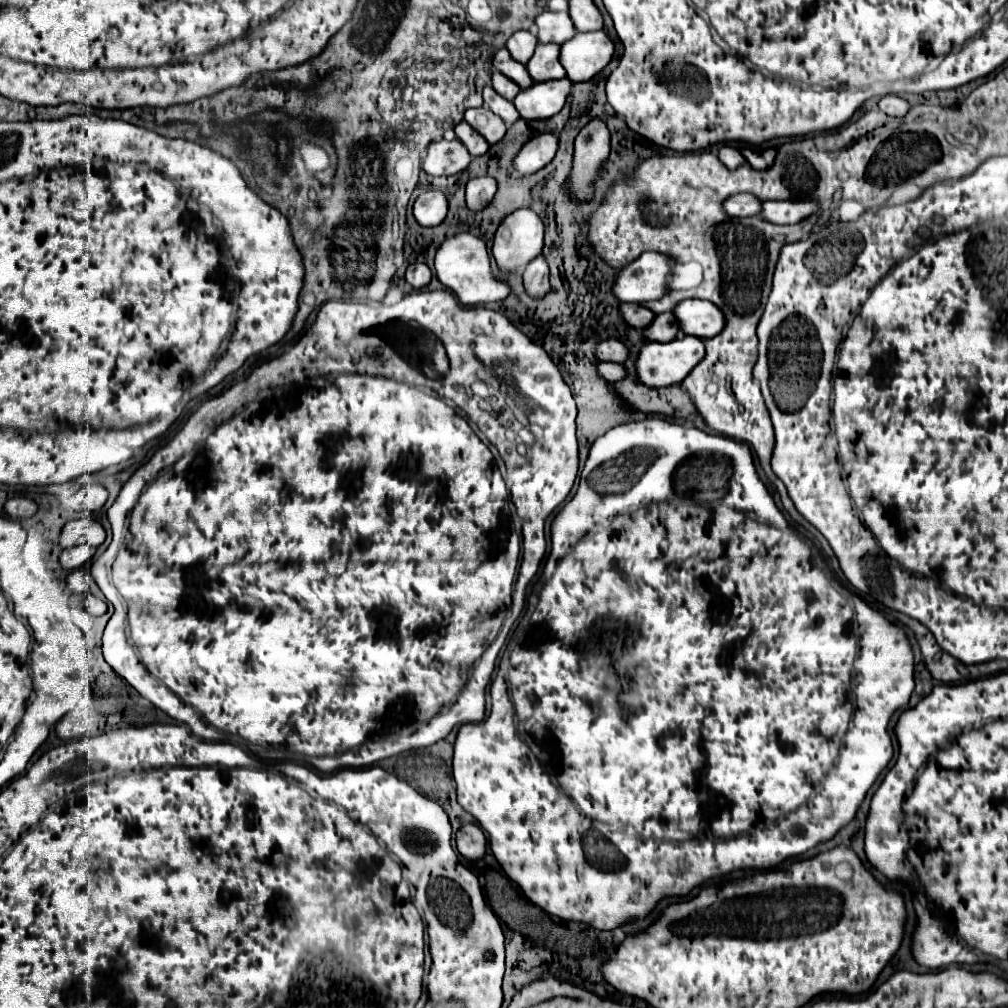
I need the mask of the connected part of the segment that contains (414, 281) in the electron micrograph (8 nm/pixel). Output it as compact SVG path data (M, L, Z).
M409 264L405 278L413 288L423 288L431 282L431 270L427 264Z

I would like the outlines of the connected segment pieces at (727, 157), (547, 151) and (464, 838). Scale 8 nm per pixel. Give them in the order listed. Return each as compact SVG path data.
M723 146L723 148L717 152L717 156L719 156L719 160L721 160L725 166L729 166L731 170L739 168L741 164L745 164L743 154L741 154L737 148L733 148L733 146Z
M539 134L539 136L533 136L525 146L523 150L519 152L517 160L515 160L515 170L519 174L533 174L537 172L539 168L547 166L555 152L557 152L557 146L559 146L559 136L557 134Z
M465 824L457 832L457 850L467 860L479 860L485 856L487 840L477 824Z

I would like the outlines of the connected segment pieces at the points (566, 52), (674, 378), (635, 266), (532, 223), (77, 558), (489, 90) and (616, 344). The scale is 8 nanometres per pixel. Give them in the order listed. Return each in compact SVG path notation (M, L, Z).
M603 30L577 32L571 40L561 44L561 64L569 80L585 82L611 62L613 52L613 42Z
M681 336L671 342L649 342L637 360L639 382L651 388L681 384L685 376L703 360L705 342L697 336Z
M645 252L635 262L621 268L617 288L621 302L649 302L667 294L667 280L673 274L673 260L661 252Z
M521 208L509 214L497 228L491 248L497 268L503 272L525 268L541 254L543 230L545 228L541 218L529 208Z
M81 544L81 546L73 546L73 548L65 548L61 552L61 566L65 570L77 570L81 568L85 562L89 562L93 558L93 548L89 544Z
M485 86L483 98L485 98L485 106L487 106L489 110L493 110L497 116L501 116L507 126L513 124L513 122L519 118L519 112L517 112L515 104L509 102L509 100L505 100L503 96L499 96L499 94L493 90L493 86Z
M603 340L597 346L597 358L601 362L625 362L629 358L629 348L619 340Z

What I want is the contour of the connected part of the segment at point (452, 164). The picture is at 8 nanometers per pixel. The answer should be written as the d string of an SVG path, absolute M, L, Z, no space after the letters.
M437 140L427 148L427 156L423 160L423 170L431 176L451 176L465 170L471 162L471 156L465 144L455 140Z

